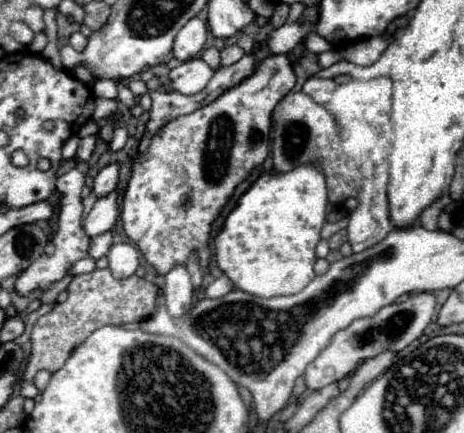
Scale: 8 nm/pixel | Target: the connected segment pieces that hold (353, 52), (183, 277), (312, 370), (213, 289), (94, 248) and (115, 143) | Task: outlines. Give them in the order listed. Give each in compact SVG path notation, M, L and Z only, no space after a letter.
M382 34L382 36L358 40L348 48L324 52L324 54L320 54L320 66L330 68L332 64L336 64L340 60L348 60L348 62L358 64L358 66L370 66L382 56L382 52L388 48L388 44L392 40L394 40L394 34Z
M176 266L166 274L166 282L162 288L166 308L170 316L184 316L192 308L192 282L188 276L188 270L184 266Z
M420 292L420 294L412 294L412 298L408 298L406 302L388 304L388 306L380 308L380 312L376 312L376 316L354 320L348 328L340 330L330 340L330 344L318 354L318 358L312 364L308 364L308 368L304 372L306 386L310 390L320 390L320 388L324 388L332 382L338 382L338 380L346 378L348 374L356 372L356 368L364 360L376 358L384 352L402 352L408 344L412 344L414 340L418 340L422 336L422 332L426 330L426 326L432 320L434 306L436 306L434 296L428 292Z
M222 274L222 276L218 276L216 280L212 280L212 282L206 286L204 294L206 294L208 298L220 298L220 296L226 296L232 288L234 288L232 280L228 280L228 276Z
M106 232L106 234L102 234L102 236L92 238L92 240L90 240L90 248L88 248L88 256L94 258L94 260L106 256L108 250L110 250L110 244L112 244L112 232Z
M118 126L118 128L114 130L114 136L112 136L110 144L108 144L108 150L110 150L110 152L118 152L118 150L122 150L124 144L126 144L126 140L128 140L128 132L126 132L126 128L124 128L124 126Z

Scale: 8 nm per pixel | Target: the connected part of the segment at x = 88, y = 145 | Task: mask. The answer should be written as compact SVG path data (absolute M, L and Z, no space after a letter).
M90 134L86 138L80 140L80 146L78 146L78 152L76 152L76 158L78 160L90 160L94 148L96 148L96 142L98 142L98 136L96 134Z

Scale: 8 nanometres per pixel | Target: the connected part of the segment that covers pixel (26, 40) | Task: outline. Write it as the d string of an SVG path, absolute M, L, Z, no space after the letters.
M12 22L10 24L10 36L20 44L30 44L34 38L34 32L24 22Z

